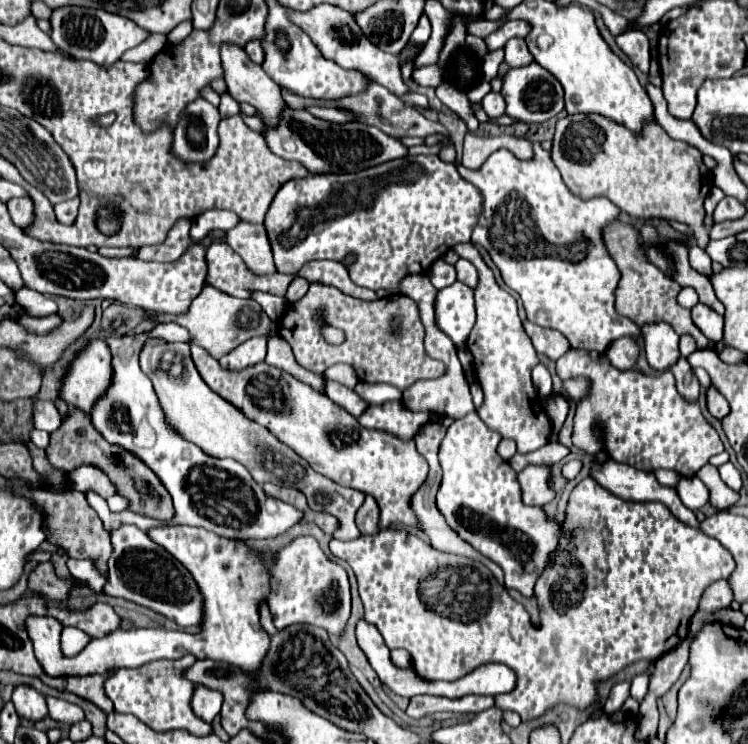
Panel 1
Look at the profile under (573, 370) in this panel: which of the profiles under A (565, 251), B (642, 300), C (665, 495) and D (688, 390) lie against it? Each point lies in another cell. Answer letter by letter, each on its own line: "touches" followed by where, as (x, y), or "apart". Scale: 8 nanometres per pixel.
A: touches (587, 350)
B: apart
C: touches (631, 465)
D: touches (677, 388)

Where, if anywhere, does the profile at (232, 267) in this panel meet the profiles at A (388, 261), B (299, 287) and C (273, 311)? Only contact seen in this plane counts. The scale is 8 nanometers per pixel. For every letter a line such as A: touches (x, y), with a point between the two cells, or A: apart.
A: touches (285, 273)
B: touches (288, 285)
C: touches (266, 292)

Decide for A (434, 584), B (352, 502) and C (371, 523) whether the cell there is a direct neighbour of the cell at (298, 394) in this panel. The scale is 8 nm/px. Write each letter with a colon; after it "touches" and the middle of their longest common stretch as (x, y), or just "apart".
A: touches (398, 526)
B: touches (278, 439)
C: touches (378, 508)

